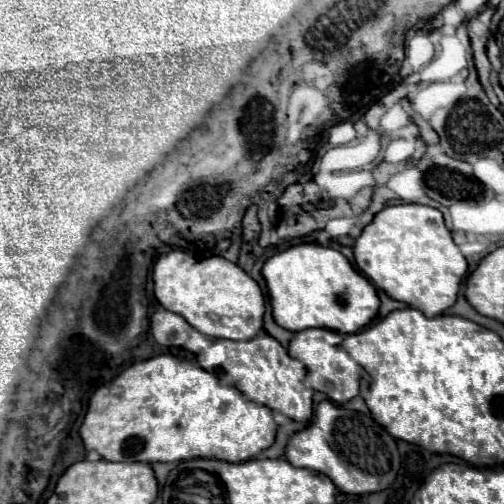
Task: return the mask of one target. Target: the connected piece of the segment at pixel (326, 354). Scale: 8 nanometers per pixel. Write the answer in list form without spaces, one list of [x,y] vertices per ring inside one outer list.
[[[305,329],[295,333],[289,343],[289,355],[303,361],[307,367],[307,381],[315,391],[329,395],[331,401],[343,405],[355,395],[359,395],[359,381],[363,375],[363,367],[351,359],[351,355],[341,347],[343,335],[331,329]]]

